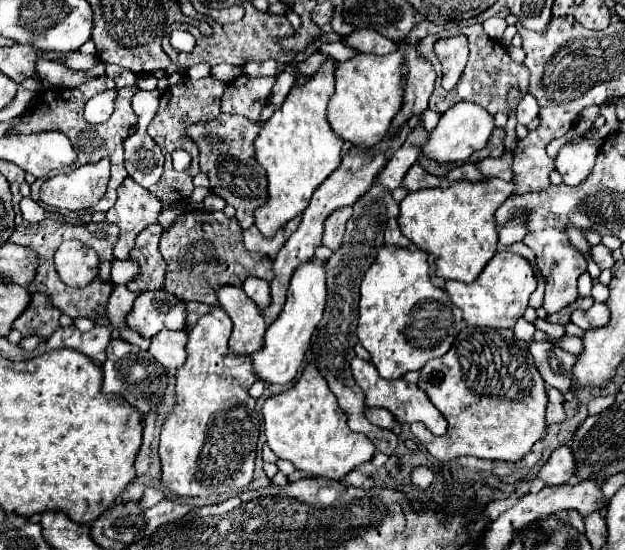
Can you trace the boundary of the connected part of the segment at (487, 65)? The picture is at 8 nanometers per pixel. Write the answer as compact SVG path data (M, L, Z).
M481 23L465 27L461 33L467 35L471 53L469 53L469 61L467 61L467 67L465 67L465 75L461 75L461 81L459 81L459 85L453 91L445 91L441 85L441 65L433 51L433 45L437 39L432 39L433 36L429 35L421 39L419 45L417 45L417 51L421 55L423 55L423 50L425 50L425 58L433 63L437 74L433 95L429 99L429 109L443 113L443 111L451 109L459 101L471 101L471 103L477 103L477 105L485 107L491 115L495 115L499 111L507 113L509 111L509 107L507 107L507 91L509 91L509 87L517 85L517 87L523 89L523 93L527 93L527 67L525 65L517 65L515 61L511 61L511 57L507 55L505 47L499 41L487 37L487 33L483 31Z

